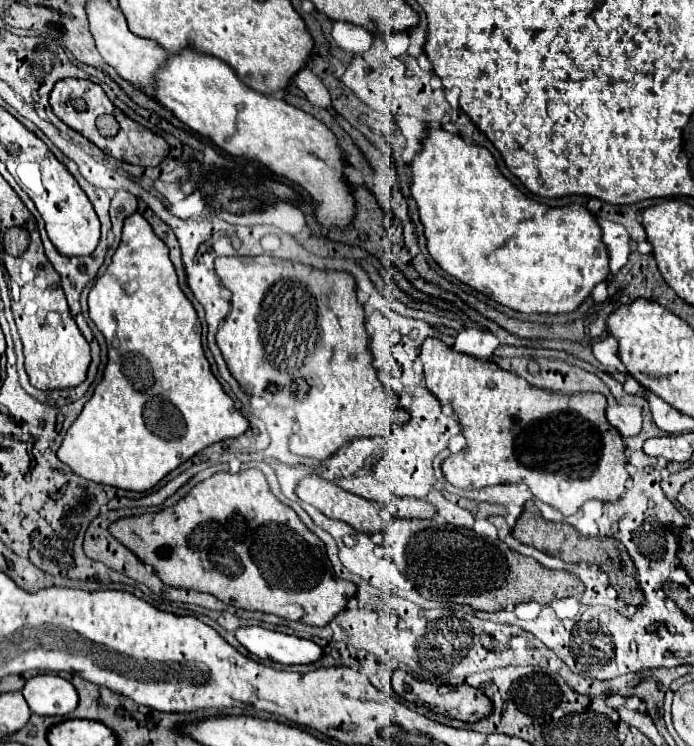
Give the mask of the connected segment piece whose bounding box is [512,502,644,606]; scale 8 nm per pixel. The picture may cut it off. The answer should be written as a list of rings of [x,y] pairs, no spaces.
[[[534,502],[524,504],[524,512],[520,514],[512,534],[522,544],[534,546],[534,548],[538,548],[538,550],[542,550],[542,552],[546,552],[550,556],[562,558],[566,562],[586,560],[588,564],[596,564],[602,572],[608,574],[610,584],[618,590],[620,600],[624,600],[626,604],[634,604],[634,606],[644,604],[644,592],[640,590],[640,586],[636,582],[636,568],[632,564],[632,558],[628,556],[626,548],[616,538],[598,538],[598,536],[596,538],[586,538],[586,536],[582,538],[576,532],[576,528],[572,528],[566,522],[548,522],[548,520],[544,520]]]

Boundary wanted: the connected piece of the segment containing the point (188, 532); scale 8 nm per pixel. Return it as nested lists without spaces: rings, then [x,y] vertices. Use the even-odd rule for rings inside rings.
[[[248,468],[238,474],[218,472],[196,484],[178,504],[152,514],[120,518],[112,522],[108,530],[118,542],[138,554],[142,562],[150,564],[164,584],[208,592],[244,610],[260,610],[308,626],[326,626],[356,594],[356,584],[340,580],[334,574],[320,538],[302,524],[290,506],[270,492],[266,476],[258,468]]]

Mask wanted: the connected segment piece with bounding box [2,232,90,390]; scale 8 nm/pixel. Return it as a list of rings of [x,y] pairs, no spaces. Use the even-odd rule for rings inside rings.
[[[30,234],[32,244],[28,254],[24,256],[2,256],[2,264],[10,282],[16,282],[22,290],[20,300],[14,304],[14,320],[18,326],[18,334],[24,344],[26,358],[26,374],[30,374],[30,384],[40,390],[54,388],[74,388],[86,378],[86,370],[90,366],[90,346],[86,338],[80,334],[74,318],[70,316],[64,292],[60,288],[60,276],[52,268],[50,260],[44,256],[44,248],[40,242],[40,234]],[[56,310],[62,316],[62,324],[58,328],[50,328],[46,324],[46,312]]]

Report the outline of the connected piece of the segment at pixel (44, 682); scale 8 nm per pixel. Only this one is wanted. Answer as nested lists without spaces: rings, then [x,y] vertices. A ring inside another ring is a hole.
[[[34,676],[22,690],[30,710],[40,716],[68,716],[78,706],[76,688],[60,676]]]

